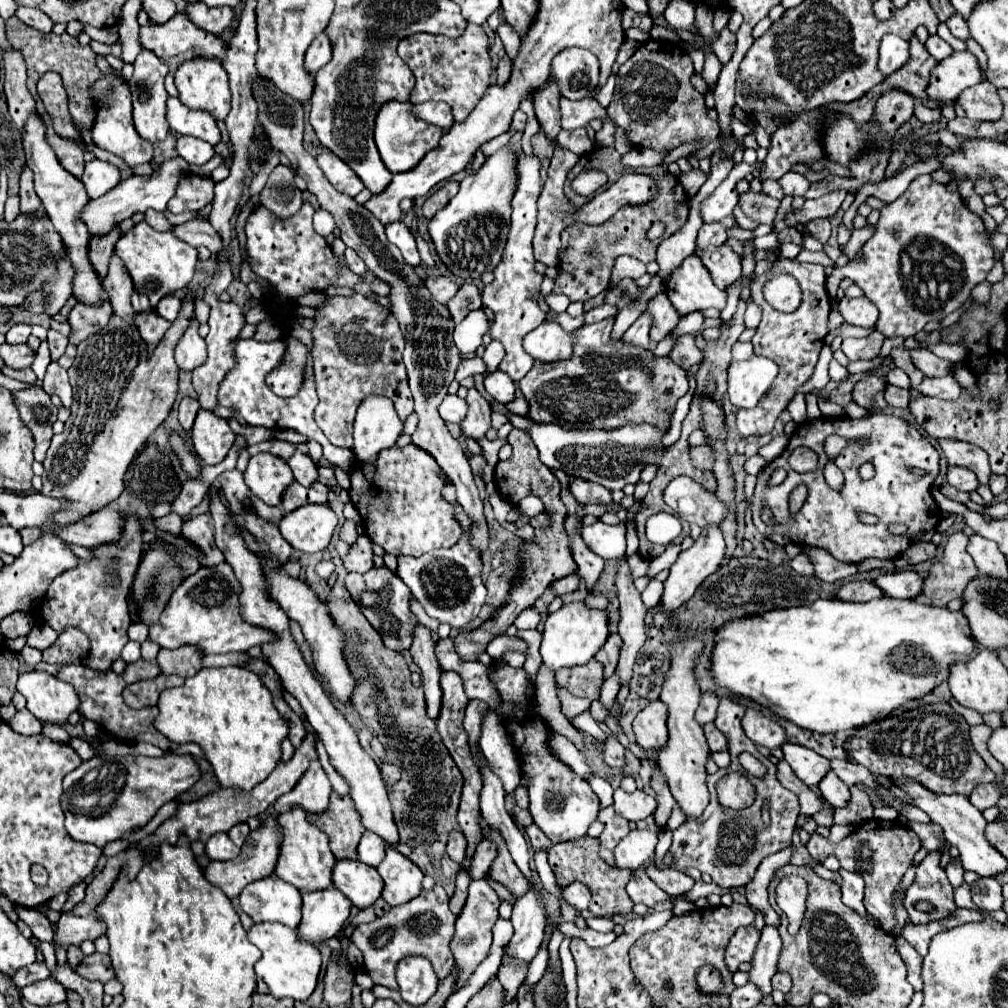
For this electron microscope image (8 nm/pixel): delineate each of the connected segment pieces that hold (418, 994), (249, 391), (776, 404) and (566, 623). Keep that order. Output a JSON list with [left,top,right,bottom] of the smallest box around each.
[[397,956,439,1006],[217,338,355,474],[737,258,831,436],[541,602,609,672]]

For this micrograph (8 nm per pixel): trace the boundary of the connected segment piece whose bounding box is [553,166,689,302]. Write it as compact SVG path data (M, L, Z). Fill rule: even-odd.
M655 166L655 168L647 168L647 174L651 174L655 186L657 186L657 194L655 200L649 200L647 204L639 204L639 206L623 206L615 216L611 216L607 222L599 224L599 226L585 226L579 222L573 222L569 228L563 230L561 234L561 250L559 250L559 276L555 280L555 294L565 294L569 296L569 300L581 300L585 302L587 298L593 298L601 292L607 290L609 286L609 276L613 270L613 262L617 256L621 254L629 254L635 256L641 262L651 262L655 260L655 250L659 246L661 240L669 238L671 234L675 234L687 220L687 196L685 190L681 188L681 182L669 174L669 170L665 170L663 166ZM661 222L665 224L665 234L657 240L647 240L647 230L655 224Z

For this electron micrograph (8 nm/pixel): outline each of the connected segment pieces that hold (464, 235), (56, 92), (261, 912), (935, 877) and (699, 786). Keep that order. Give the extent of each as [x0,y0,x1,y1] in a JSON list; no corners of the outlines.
[[429,148,517,280],[37,72,95,154],[239,876,301,928],[903,852,957,924],[657,640,709,818]]

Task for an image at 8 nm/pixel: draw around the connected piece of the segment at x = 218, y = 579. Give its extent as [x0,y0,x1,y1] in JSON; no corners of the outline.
[149,562,273,654]

